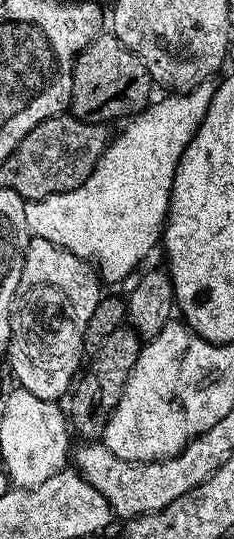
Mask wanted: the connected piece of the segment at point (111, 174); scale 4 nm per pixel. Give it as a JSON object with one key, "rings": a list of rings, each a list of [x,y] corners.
{"rings":[[[210,80],[199,84],[194,90],[173,92],[165,96],[169,98],[158,97],[150,101],[140,114],[134,114],[122,125],[125,127],[122,128],[121,135],[118,138],[116,135],[106,145],[104,156],[98,160],[91,176],[87,176],[83,184],[79,184],[79,188],[71,192],[52,194],[38,202],[26,201],[25,211],[30,235],[51,240],[51,244],[61,246],[67,252],[84,258],[86,262],[92,262],[106,283],[124,283],[125,279],[134,273],[133,269],[156,246],[158,249],[162,241],[177,165],[187,144],[191,144],[199,124],[203,124],[203,116],[207,116],[207,108],[211,108],[211,100],[217,87],[218,83]]]}

